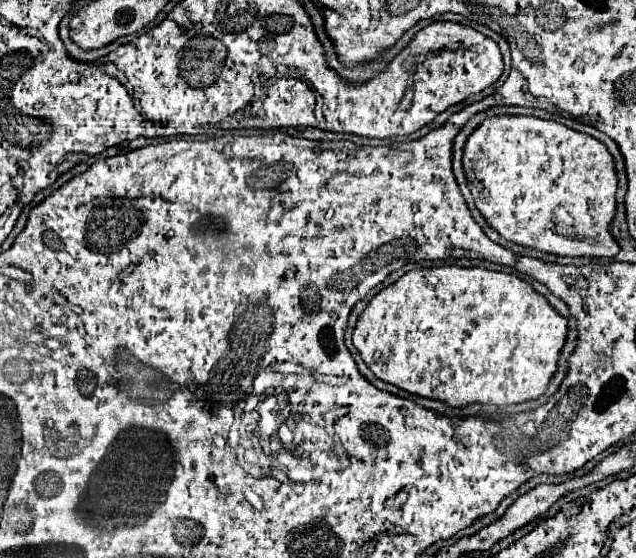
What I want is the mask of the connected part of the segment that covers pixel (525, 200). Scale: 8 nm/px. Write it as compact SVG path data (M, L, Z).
M501 115L485 119L485 123L467 139L463 149L463 167L465 171L473 169L473 177L483 185L483 191L477 193L477 185L469 183L479 211L507 241L563 257L612 258L617 255L619 245L609 233L609 225L615 217L617 175L613 169L613 157L601 141L585 133L577 133L557 121Z

